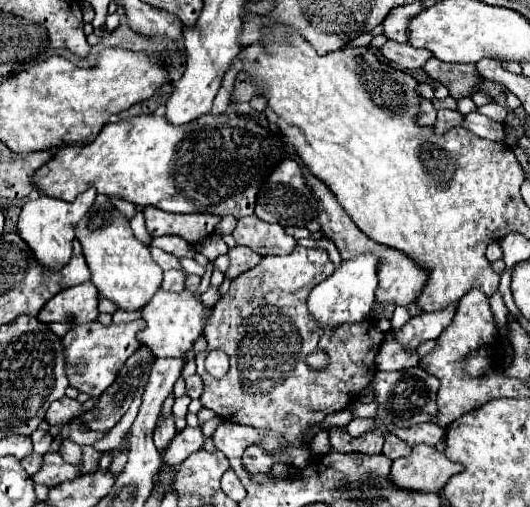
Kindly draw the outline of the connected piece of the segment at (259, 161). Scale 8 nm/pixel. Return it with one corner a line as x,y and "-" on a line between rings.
141,114
121,122
107,122
97,134
97,138
89,144
69,144
59,148
55,152
55,158
51,158
49,164
41,166
35,172
33,184
39,192
53,198
63,198
67,202
75,200
77,194
93,186
99,194
117,196
139,206
157,206
165,212
199,212
215,216
231,214
235,218
243,218
255,212
255,200
263,182
269,178
273,168
287,158
287,154
289,146
281,132
271,126
261,126
249,116
203,114
197,120
177,128
165,116

